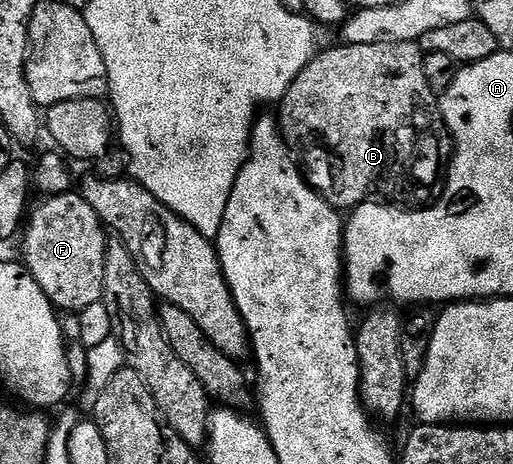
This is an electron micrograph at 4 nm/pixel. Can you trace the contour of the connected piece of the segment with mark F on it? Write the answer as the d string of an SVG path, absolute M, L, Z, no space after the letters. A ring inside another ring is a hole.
M76 192L53 194L31 207L22 230L23 265L38 280L38 288L60 312L79 312L104 296L104 265L109 235L99 216Z

